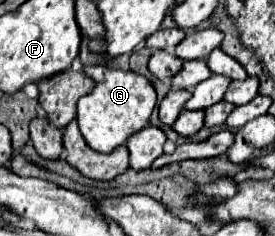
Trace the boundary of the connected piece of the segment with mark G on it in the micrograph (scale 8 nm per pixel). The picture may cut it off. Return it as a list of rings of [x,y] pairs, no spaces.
[[[106,68],[104,80],[94,86],[94,90],[78,100],[78,124],[86,144],[98,152],[112,152],[116,146],[124,144],[132,134],[142,130],[156,106],[156,90],[152,82],[132,70],[112,70]]]

